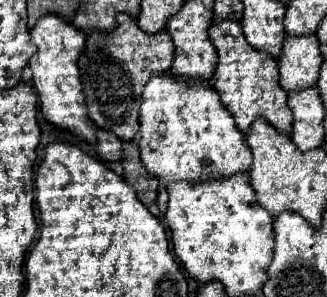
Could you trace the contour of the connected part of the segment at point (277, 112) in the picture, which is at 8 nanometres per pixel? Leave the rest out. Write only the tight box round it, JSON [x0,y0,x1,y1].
[210,20,292,134]

